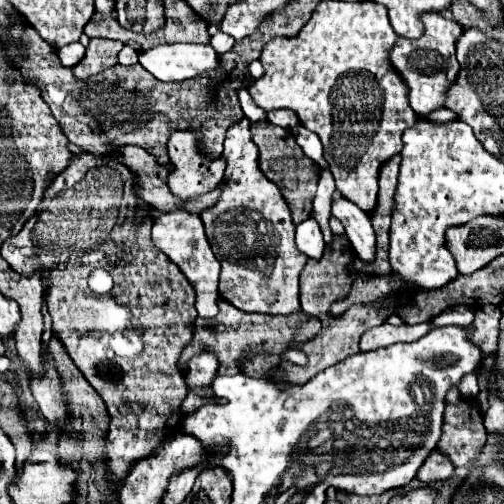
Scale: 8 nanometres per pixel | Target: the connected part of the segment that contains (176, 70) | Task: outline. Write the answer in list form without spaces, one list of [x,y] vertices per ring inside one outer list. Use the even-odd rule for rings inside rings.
[[[163,44],[139,54],[139,62],[155,78],[181,82],[203,72],[219,70],[221,58],[209,44]]]

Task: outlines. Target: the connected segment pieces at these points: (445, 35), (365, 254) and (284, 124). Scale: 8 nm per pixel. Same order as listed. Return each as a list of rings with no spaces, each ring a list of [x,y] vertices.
[[[425,14],[423,24],[425,24],[425,34],[421,38],[417,40],[399,38],[391,50],[391,62],[407,82],[411,108],[419,116],[425,116],[445,106],[447,92],[457,82],[457,74],[459,74],[459,62],[455,58],[455,42],[463,34],[461,24],[441,14]]]
[[[337,196],[333,200],[333,210],[331,214],[339,218],[345,226],[345,234],[359,258],[371,260],[375,258],[375,232],[371,226],[369,216],[357,208],[353,202],[349,202],[345,196]]]
[[[283,108],[267,112],[267,121],[271,124],[277,124],[285,130],[291,130],[291,132],[297,132],[297,128],[301,124],[293,110],[283,110]]]

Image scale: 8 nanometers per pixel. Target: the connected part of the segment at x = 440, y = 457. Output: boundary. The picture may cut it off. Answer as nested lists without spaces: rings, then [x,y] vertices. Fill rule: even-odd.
[[[431,454],[431,458],[427,458],[427,464],[421,466],[419,470],[419,480],[433,484],[433,482],[445,482],[455,474],[455,466],[453,462],[445,456],[445,454]]]

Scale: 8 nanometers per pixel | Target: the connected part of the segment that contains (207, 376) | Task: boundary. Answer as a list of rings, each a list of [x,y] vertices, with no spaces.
[[[211,352],[191,358],[189,372],[185,376],[187,388],[195,390],[197,394],[203,394],[203,396],[215,396],[215,392],[211,388],[211,382],[215,378],[217,366],[219,366],[219,362],[217,362],[215,354],[211,354]]]

